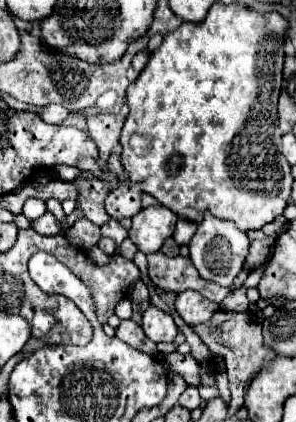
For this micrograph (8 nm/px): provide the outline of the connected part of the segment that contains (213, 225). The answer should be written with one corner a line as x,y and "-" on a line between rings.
206,212
204,220
198,224
196,236
190,242
190,260
204,280
232,288
234,278
240,274
244,260
248,256
248,248
250,248
248,236
242,230
238,230
234,222
220,220
216,216
212,216
210,212

